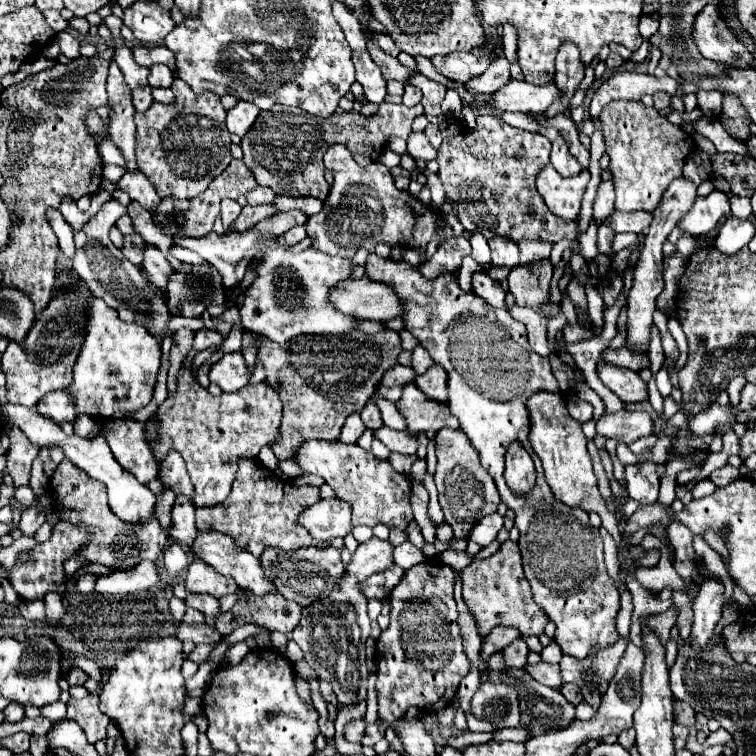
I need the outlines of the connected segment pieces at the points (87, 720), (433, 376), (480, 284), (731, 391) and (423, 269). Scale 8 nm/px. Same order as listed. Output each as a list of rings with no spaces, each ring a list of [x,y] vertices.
[[[88,694],[82,700],[68,700],[68,712],[66,718],[74,720],[80,724],[80,728],[86,732],[88,742],[96,744],[98,740],[106,738],[106,726],[108,726],[108,716],[104,716],[98,710],[98,696],[96,694]]]
[[[432,366],[428,372],[416,376],[416,386],[426,394],[426,398],[434,400],[434,402],[446,402],[446,394],[448,394],[448,384],[446,384],[446,374],[444,368],[440,366]]]
[[[486,271],[476,272],[472,278],[474,294],[484,298],[494,308],[506,308],[506,292]]]
[[[737,376],[730,380],[726,391],[729,394],[730,402],[732,402],[732,406],[738,406],[738,402],[740,402],[740,392],[742,392],[742,388],[744,388],[744,378],[742,376]]]
[[[452,236],[450,240],[440,244],[434,256],[426,260],[418,270],[426,280],[434,280],[446,272],[456,274],[462,266],[462,258],[470,252],[472,252],[470,242],[464,236]]]

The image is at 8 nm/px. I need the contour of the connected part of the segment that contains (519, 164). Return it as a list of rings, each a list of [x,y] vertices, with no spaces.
[[[482,114],[478,116],[478,128],[464,130],[454,140],[444,142],[438,148],[436,160],[440,164],[438,176],[446,188],[446,200],[454,204],[456,214],[468,232],[482,232],[486,238],[504,236],[516,242],[522,238],[558,242],[562,238],[574,240],[578,236],[576,222],[566,222],[554,216],[544,204],[544,200],[540,200],[540,194],[536,192],[536,172],[540,172],[540,168],[544,168],[544,164],[548,164],[550,160],[550,140],[544,138],[542,134],[524,132],[508,126],[496,116]]]

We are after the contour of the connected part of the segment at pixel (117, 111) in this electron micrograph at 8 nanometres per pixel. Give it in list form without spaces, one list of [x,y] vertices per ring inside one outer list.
[[[116,62],[110,64],[110,74],[108,74],[108,106],[112,108],[110,112],[110,140],[116,144],[116,148],[120,150],[120,154],[126,160],[126,168],[130,172],[138,170],[136,164],[136,154],[134,154],[134,146],[136,146],[136,126],[134,126],[134,104],[132,104],[132,90],[124,84],[124,78],[120,76],[120,68]]]

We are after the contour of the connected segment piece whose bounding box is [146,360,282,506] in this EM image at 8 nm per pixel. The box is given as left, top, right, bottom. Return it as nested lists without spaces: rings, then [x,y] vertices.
[[[186,360],[176,386],[176,394],[166,398],[156,412],[158,426],[146,428],[146,438],[156,460],[164,460],[172,450],[182,454],[196,490],[196,506],[216,506],[230,494],[238,460],[258,458],[260,448],[272,446],[276,432],[280,434],[282,402],[268,384],[248,384],[240,392],[212,396],[196,382],[196,366]]]

